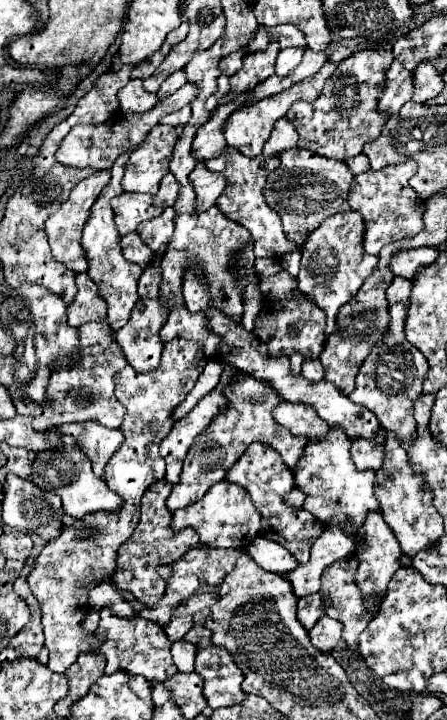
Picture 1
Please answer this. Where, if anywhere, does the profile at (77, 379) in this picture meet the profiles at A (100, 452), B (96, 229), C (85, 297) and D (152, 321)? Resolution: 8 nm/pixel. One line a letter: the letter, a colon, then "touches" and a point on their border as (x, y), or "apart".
A: touches (87, 421)
B: touches (109, 324)
C: touches (90, 321)
D: touches (120, 348)

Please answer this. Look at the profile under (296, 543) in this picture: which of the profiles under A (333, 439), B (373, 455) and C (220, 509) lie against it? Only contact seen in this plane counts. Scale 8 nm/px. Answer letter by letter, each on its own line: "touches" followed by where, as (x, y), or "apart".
A: touches (314, 516)
B: apart
C: touches (250, 499)

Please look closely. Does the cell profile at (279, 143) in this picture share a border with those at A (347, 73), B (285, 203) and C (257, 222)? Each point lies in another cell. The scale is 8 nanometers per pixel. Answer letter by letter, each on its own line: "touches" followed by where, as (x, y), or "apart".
A: touches (294, 129)
B: touches (286, 149)
C: touches (269, 156)

